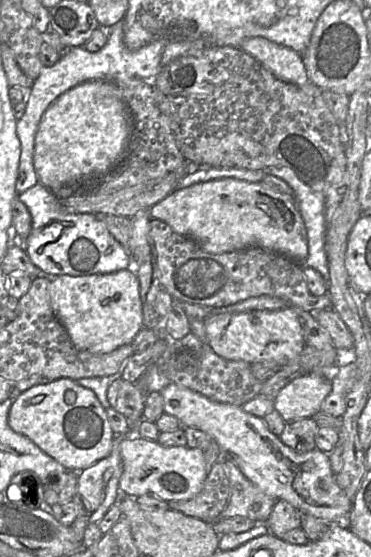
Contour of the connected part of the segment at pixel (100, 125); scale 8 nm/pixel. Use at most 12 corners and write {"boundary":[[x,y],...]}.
{"boundary":[[111,80],[81,83],[40,121],[39,183],[66,199],[127,157]]}

